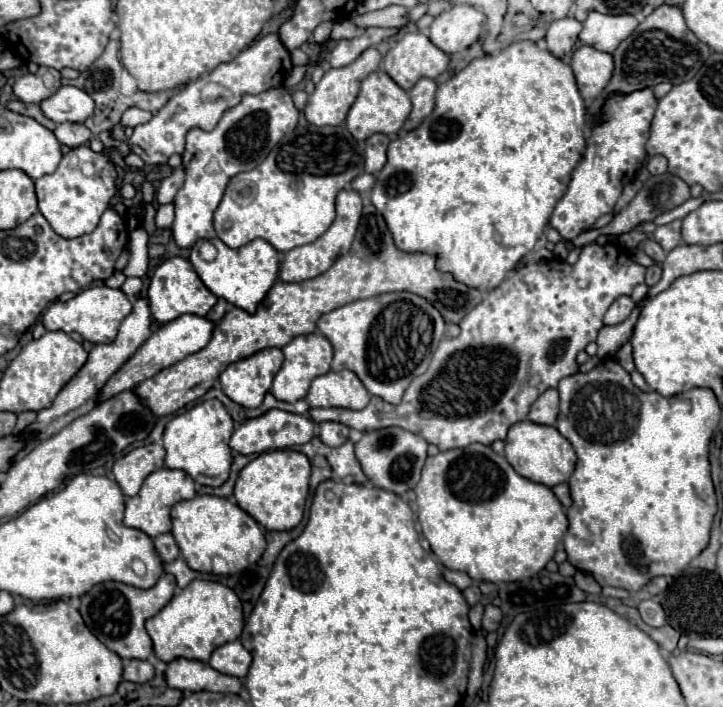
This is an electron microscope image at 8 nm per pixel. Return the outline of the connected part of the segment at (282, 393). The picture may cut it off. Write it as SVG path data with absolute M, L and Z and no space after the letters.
M309 333L309 335L299 335L293 341L289 341L283 347L285 353L285 361L279 369L279 373L273 379L273 387L271 393L279 399L279 401L289 401L295 403L299 399L303 399L309 391L309 385L315 377L325 375L331 367L331 359L333 359L333 347L329 343L327 337L323 337L321 333Z

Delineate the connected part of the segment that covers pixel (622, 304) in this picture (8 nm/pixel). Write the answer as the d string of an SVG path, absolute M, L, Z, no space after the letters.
M619 297L619 299L609 307L609 311L605 313L603 323L605 323L605 325L617 325L617 323L623 323L623 321L631 315L633 307L635 307L635 303L633 303L631 297Z

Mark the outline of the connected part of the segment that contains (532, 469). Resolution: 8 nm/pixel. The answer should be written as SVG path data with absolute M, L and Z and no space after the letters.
M529 419L519 421L509 429L505 439L505 459L519 475L535 483L543 483L547 487L565 483L571 477L571 471L575 469L575 461L577 461L571 443L555 427L539 425Z

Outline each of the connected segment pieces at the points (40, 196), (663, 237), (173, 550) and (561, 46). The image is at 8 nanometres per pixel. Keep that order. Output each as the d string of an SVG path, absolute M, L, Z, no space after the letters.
M87 145L73 148L67 155L61 152L57 171L33 180L38 201L37 212L43 213L53 231L65 239L91 233L97 227L101 213L109 207L111 197L117 193L115 177L117 173L109 159L103 153L93 153Z
M673 221L673 223L667 223L667 225L657 227L655 233L653 233L653 239L655 239L665 251L675 249L675 247L681 243L681 221Z
M171 533L157 535L157 537L153 539L153 543L155 543L155 549L157 549L157 553L161 555L161 559L163 559L165 563L169 563L169 561L173 561L173 559L179 557L179 547L177 547L175 537L173 537Z
M567 17L567 19L553 21L549 25L549 31L547 31L547 37L545 37L549 51L559 59L569 55L575 47L579 31L581 31L581 23L577 19Z

